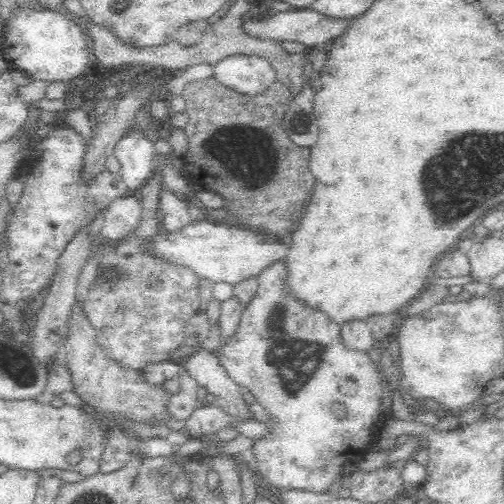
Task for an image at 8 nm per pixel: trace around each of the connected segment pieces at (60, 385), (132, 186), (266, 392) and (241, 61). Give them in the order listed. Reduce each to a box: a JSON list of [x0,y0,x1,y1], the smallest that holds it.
[[36,351,76,403],[113,131,156,193],[219,262,382,493],[213,55,275,94]]

